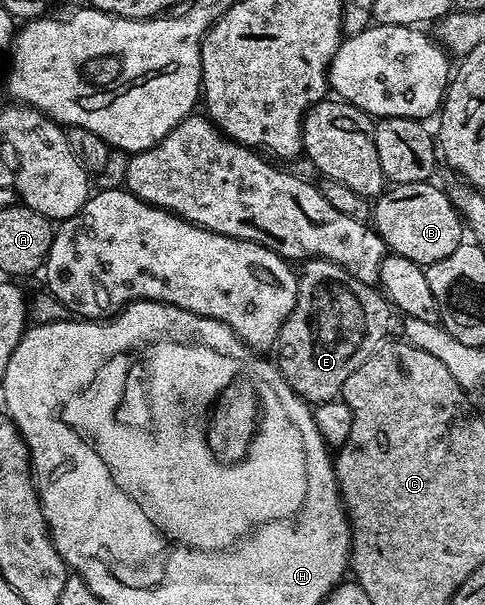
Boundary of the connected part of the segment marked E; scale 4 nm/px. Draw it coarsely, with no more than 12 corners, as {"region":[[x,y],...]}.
{"region":[[303,265],[276,364],[316,406],[387,340],[392,306]]}

